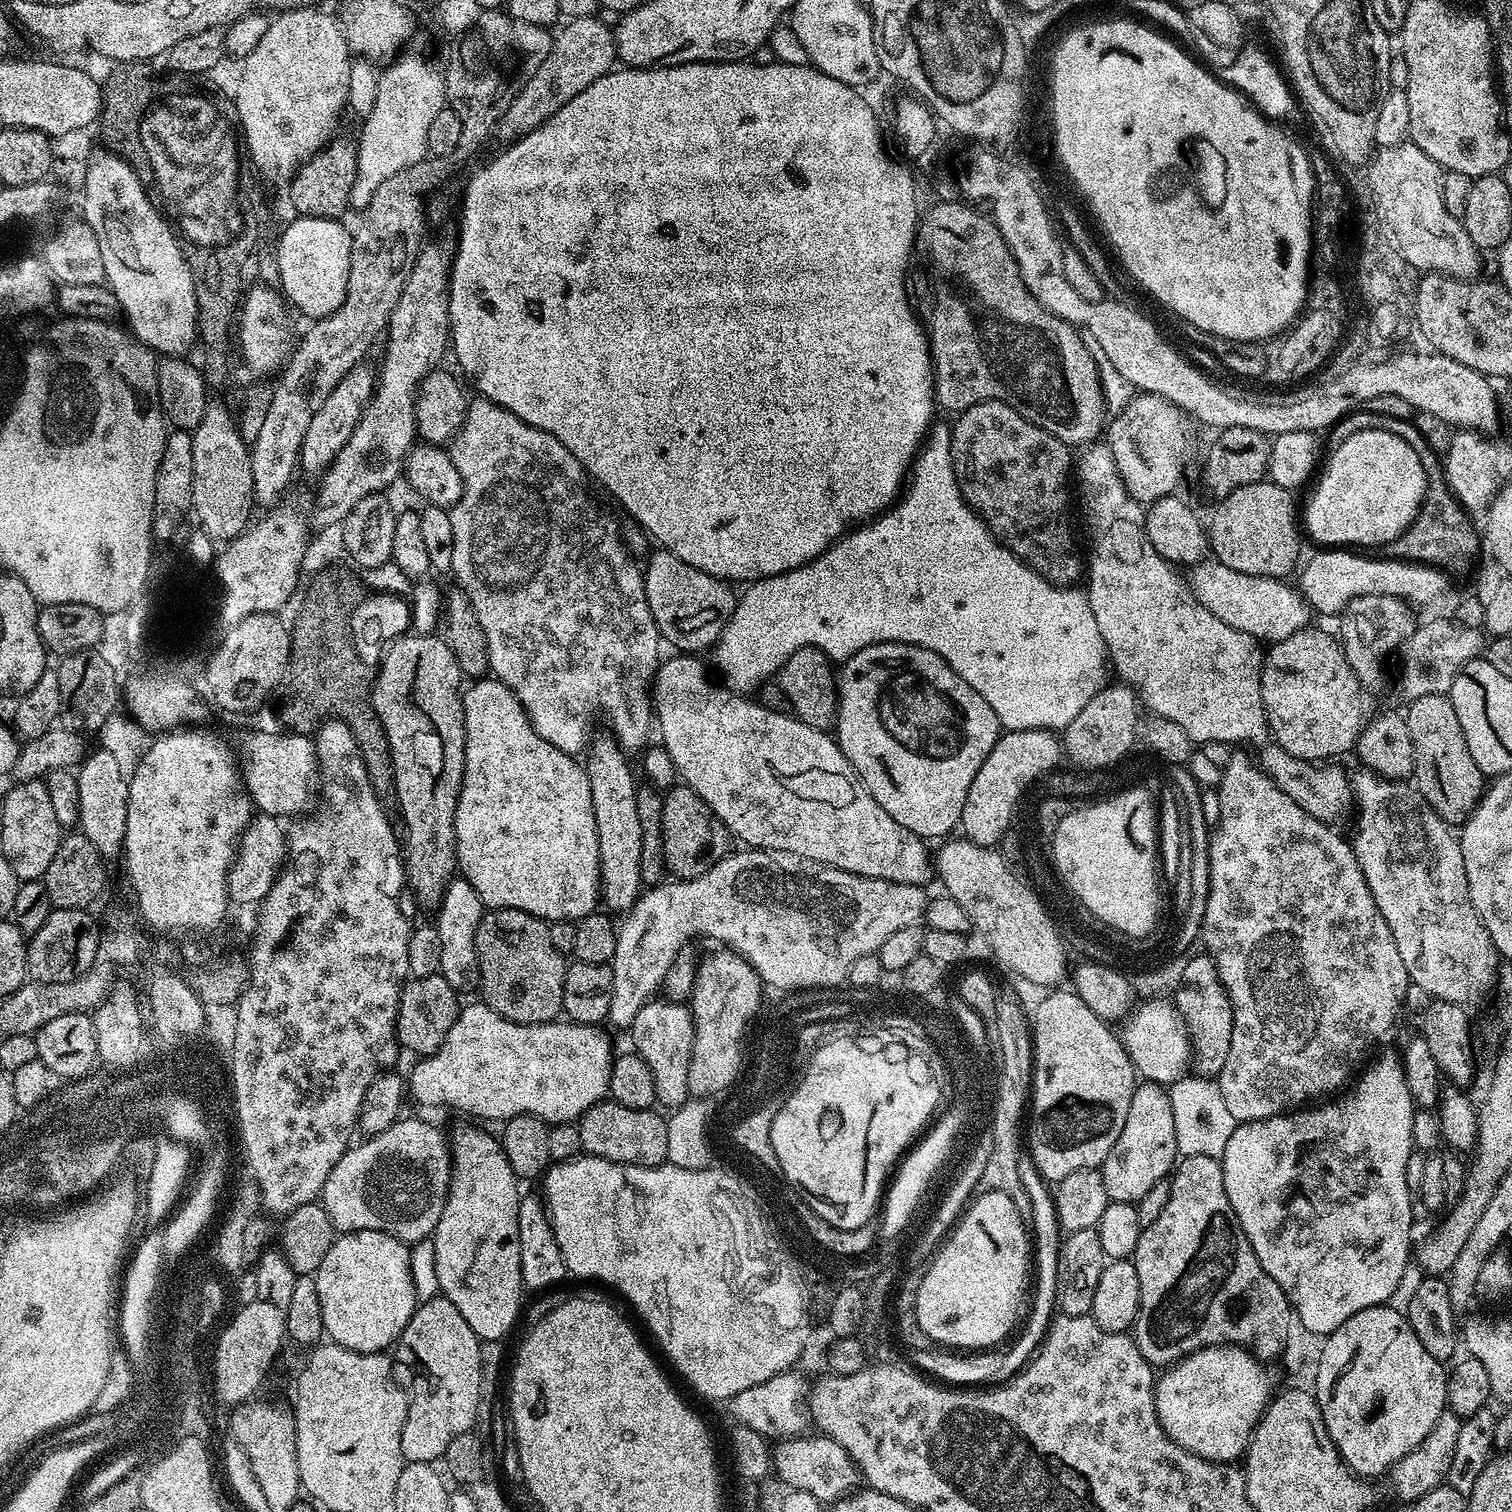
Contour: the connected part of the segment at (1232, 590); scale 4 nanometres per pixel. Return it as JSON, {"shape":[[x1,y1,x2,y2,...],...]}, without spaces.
{"shape":[[1215,558,1200,560,1191,565,1187,572,1186,583,1194,598,1198,598,1198,602,1202,602,1214,618,1222,618,1226,626,1234,626,1234,630,1242,630,1242,634,1250,634,1255,640,1275,642,1290,638,1290,634,1309,627,1311,620,1308,619,1314,616,1304,595,1293,585,1291,588,1284,584,1288,582,1283,579,1242,574,1238,570,1230,570,1230,566]]}

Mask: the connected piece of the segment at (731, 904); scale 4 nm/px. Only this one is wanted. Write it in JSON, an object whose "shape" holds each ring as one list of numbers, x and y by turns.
{"shape":[[753,848,740,851,744,852,737,852,736,850,724,856,717,864,710,866,710,870,706,870,706,874,696,876,693,880,676,878,671,881,673,884,665,882,649,887,647,891,638,897,635,904,621,919,625,920,619,921,616,934,618,946,614,950,614,958,610,962,614,986,612,987,612,1005,608,1011,607,1018,609,1025,613,1024,614,1027,624,1028,624,1030,631,1029,634,1022,634,1014,638,1014,638,1010,642,1010,642,1006,657,995,658,989,663,985,666,978,666,970,670,970,674,958,678,958,678,954,689,942,692,942,695,936,709,936,712,940,721,940,719,943,731,948,733,952,737,952,760,975,761,981,769,989,779,990,781,993,785,993,789,989,799,993,803,988,807,988,807,990,815,988,832,990,842,981,848,979,850,966,855,960,863,956,879,953,882,942,886,942,890,938,890,934,894,934,894,930,902,930,902,926,910,926,917,923,923,917,924,909,928,906,929,897,927,895,924,896,925,889,918,884,899,884,893,880,875,880,869,876,850,874,846,870,832,868,829,864,819,864,810,858,802,858,798,854,774,850,773,848,767,850]]}

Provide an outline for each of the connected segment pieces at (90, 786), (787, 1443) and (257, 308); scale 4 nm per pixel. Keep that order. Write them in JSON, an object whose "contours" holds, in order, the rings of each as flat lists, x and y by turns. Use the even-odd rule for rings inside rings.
{"contours":[[[100,746,96,750,97,752,89,751,85,755,76,772,80,806,78,828,86,838,90,838,90,842,94,842,94,850,98,850,100,856,119,857,124,851,126,838,129,777,109,749]],[[823,1434,808,1436,790,1436,779,1441,780,1445,772,1448,772,1466,775,1479,781,1480,789,1489,806,1494,814,1494,821,1504,835,1504,844,1496,851,1496,857,1491,862,1477,856,1464,830,1437],[857,1483,857,1484,856,1484]],[[256,282,249,292,247,289,243,293,238,309,238,350,244,354,244,364,254,375,275,377,288,363,294,351,291,315,287,299,275,287]]]}

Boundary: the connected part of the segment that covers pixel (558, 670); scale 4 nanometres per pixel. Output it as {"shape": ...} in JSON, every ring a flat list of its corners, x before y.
{"shape":[[483,398,473,399,469,403,464,425,450,441,450,455,464,487,462,498,450,510,450,526,454,534,454,558,450,572,451,575,456,575,455,583,469,596,478,621,485,630,491,675,501,680,515,694,518,702,522,702,536,733,546,738,546,742,558,746,558,750,579,757,593,739,592,727,596,724,596,716,601,716,612,727,611,735,621,748,647,749,650,744,648,735,651,732,653,735,654,732,654,700,650,695,650,685,656,669,662,663,662,637,646,602,641,565,632,561,633,553,622,532,620,536,619,522,592,501,592,496,588,493,590,477,578,458,574,458,574,454,570,454,570,450,566,450,566,446,562,446,562,442,558,442,558,438,554,438,552,434,546,434,522,422,522,418,510,414,501,404]]}

